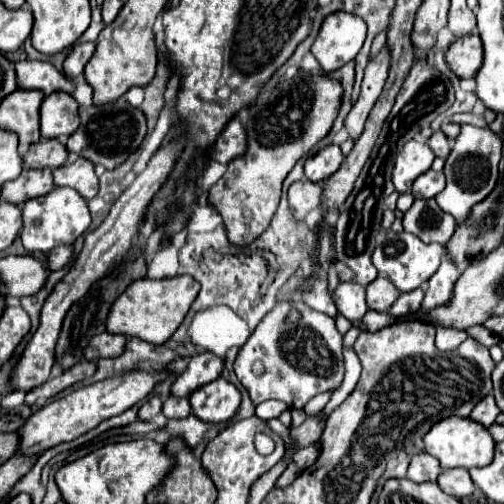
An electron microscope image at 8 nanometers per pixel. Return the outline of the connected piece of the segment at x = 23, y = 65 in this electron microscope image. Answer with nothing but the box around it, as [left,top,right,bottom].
[15,61,73,95]

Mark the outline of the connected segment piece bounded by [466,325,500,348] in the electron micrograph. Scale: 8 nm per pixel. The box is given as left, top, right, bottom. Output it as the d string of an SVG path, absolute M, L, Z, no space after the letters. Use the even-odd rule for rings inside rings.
M473 326L469 327L466 332L470 337L473 337L483 346L490 348L491 346L497 344L500 341L500 337L491 333L484 326Z

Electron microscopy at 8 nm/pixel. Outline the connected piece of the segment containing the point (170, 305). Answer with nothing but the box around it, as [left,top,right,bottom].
[105,275,199,345]

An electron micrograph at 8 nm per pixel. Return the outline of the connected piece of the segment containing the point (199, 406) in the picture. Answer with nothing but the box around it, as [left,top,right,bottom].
[189,377,241,423]

